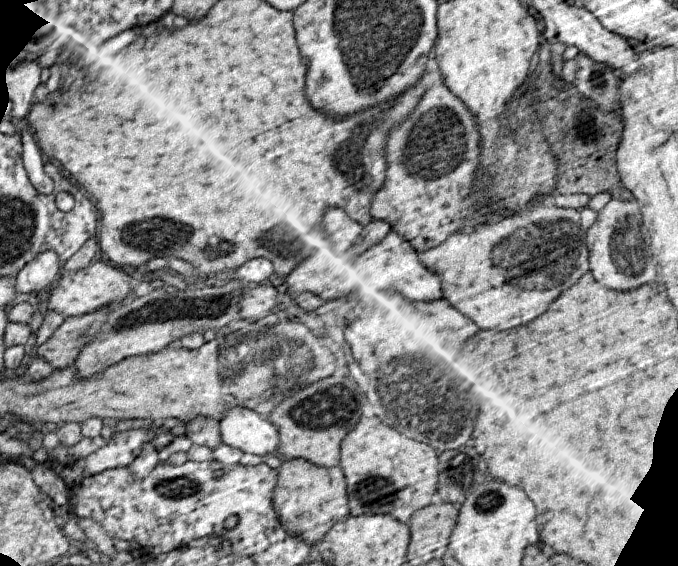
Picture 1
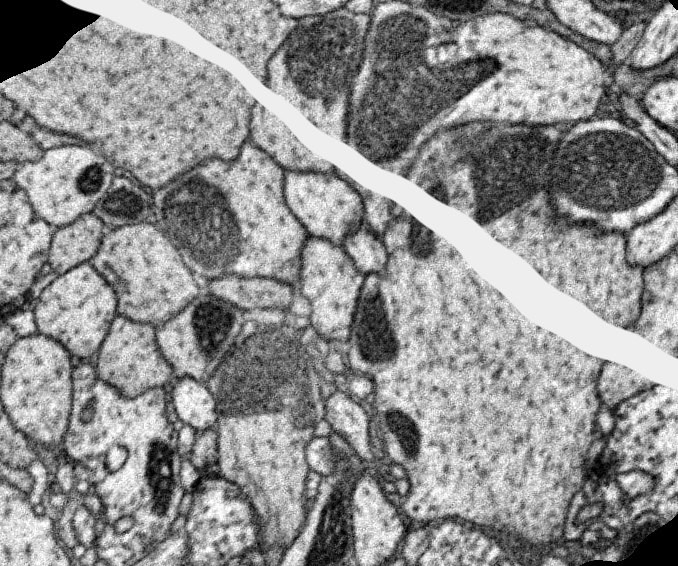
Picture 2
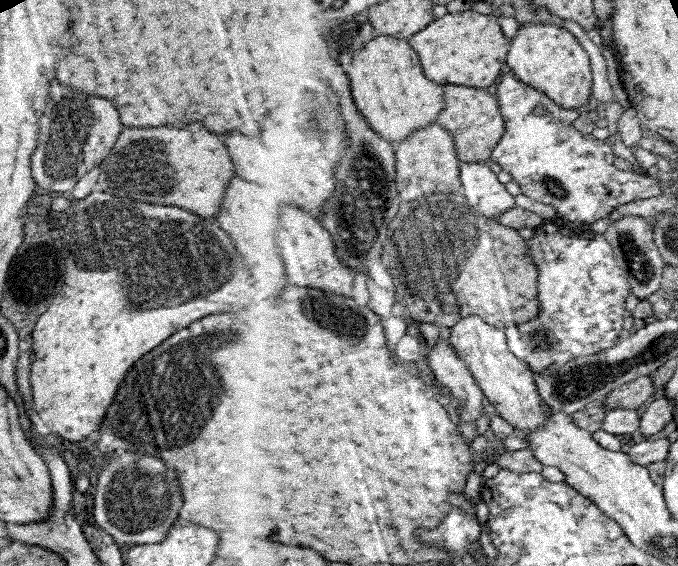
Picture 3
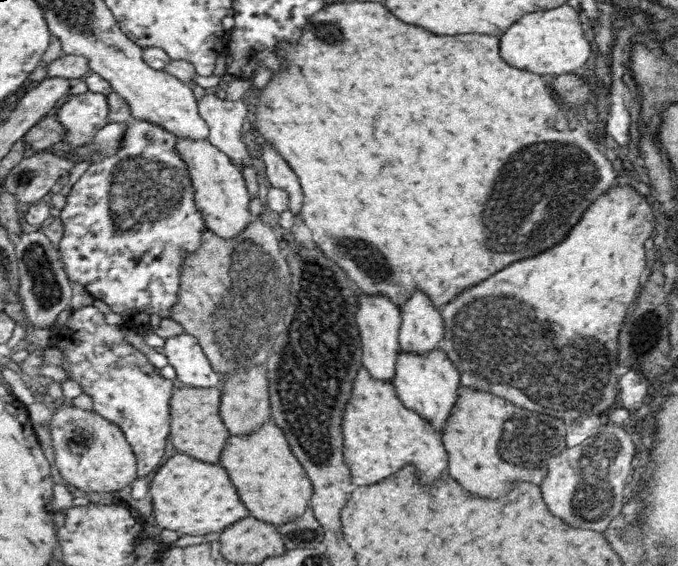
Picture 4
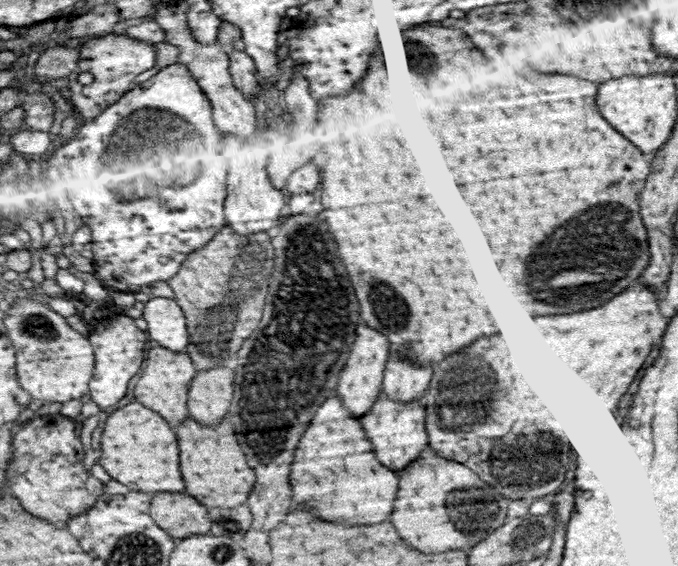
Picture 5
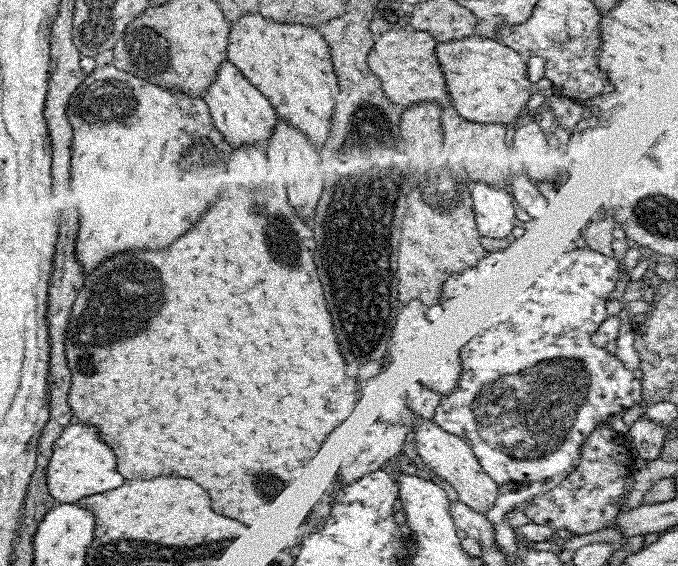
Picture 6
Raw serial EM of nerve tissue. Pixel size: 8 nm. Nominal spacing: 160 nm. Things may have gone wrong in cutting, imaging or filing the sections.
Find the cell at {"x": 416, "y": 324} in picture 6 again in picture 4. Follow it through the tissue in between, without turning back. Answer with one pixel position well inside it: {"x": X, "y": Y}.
{"x": 220, "y": 185}

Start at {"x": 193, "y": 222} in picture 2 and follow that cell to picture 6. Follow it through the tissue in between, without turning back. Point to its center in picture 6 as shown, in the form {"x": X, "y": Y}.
{"x": 289, "y": 63}

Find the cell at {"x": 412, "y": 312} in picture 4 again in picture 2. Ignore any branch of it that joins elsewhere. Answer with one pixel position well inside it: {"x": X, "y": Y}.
{"x": 366, "y": 252}

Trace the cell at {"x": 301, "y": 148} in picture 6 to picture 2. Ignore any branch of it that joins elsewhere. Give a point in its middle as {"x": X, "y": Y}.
{"x": 328, "y": 278}

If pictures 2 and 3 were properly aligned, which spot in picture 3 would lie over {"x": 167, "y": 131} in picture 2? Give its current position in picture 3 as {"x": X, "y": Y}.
{"x": 264, "y": 73}

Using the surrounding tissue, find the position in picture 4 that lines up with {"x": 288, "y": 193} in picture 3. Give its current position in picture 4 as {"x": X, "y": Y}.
{"x": 376, "y": 370}

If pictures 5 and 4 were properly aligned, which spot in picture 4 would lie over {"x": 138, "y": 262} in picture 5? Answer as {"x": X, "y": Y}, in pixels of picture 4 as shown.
{"x": 150, "y": 312}

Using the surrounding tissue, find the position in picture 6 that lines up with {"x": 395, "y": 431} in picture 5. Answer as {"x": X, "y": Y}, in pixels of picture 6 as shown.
{"x": 250, "y": 135}

